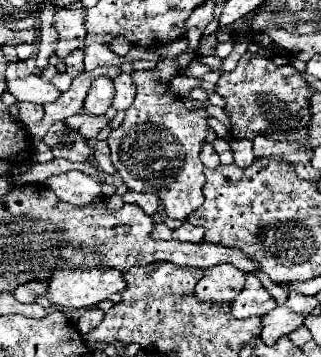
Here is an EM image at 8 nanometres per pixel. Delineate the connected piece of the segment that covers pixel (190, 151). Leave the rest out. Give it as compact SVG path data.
M169 58L159 60L153 72L133 72L137 96L127 110L123 124L111 130L107 142L111 148L111 160L129 190L157 194L169 218L187 220L187 216L203 204L201 188L205 176L199 152L209 132L209 114L203 108L185 108L183 100L171 92L167 80L175 72L177 64Z

